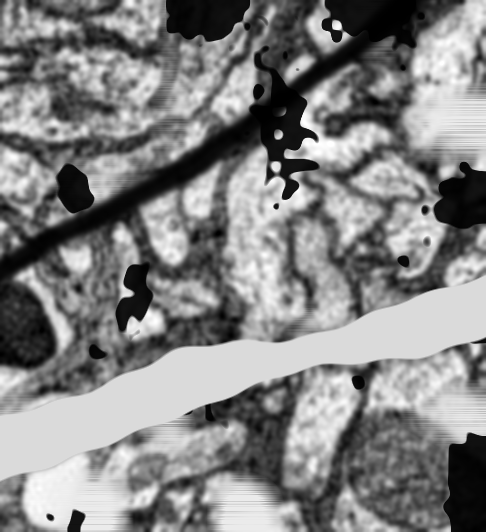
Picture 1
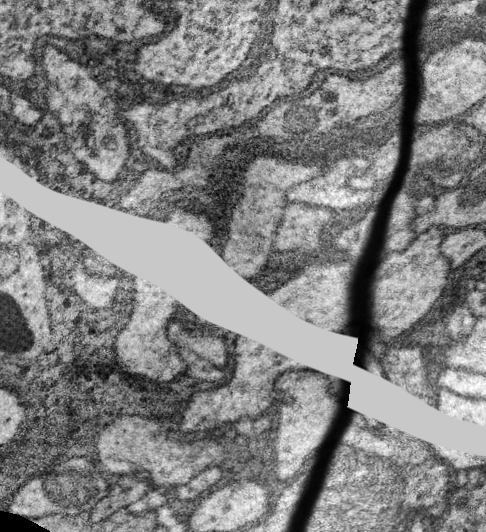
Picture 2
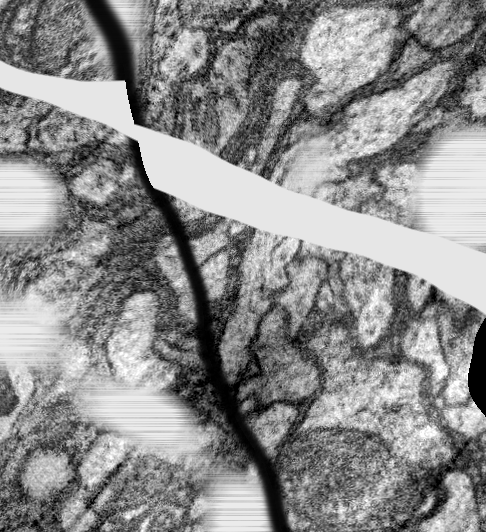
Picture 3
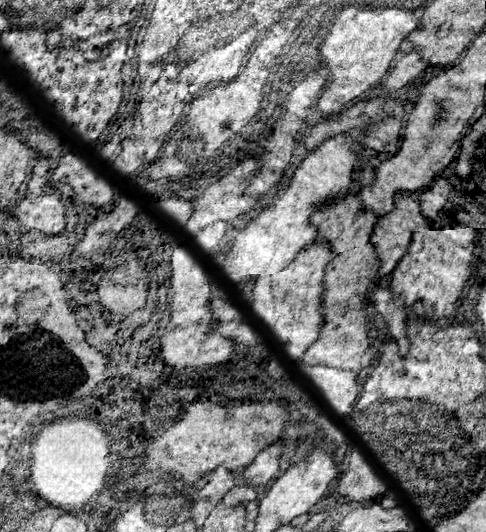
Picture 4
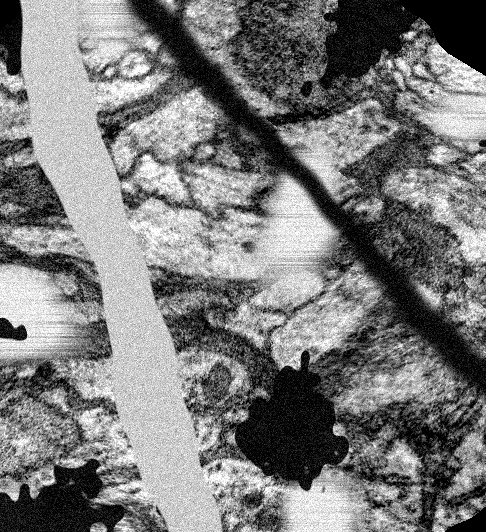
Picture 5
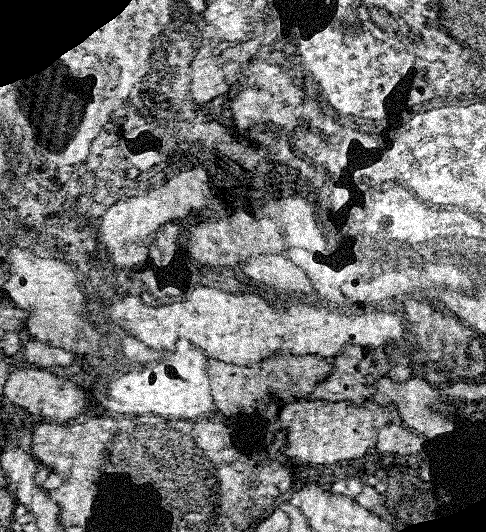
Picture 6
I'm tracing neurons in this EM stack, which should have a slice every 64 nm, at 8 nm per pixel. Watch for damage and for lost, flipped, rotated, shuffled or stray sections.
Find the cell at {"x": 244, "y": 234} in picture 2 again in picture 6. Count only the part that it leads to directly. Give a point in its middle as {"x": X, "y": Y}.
{"x": 292, "y": 222}

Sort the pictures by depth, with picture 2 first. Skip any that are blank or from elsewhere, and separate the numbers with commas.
2, 6, 4, 1, 5, 3

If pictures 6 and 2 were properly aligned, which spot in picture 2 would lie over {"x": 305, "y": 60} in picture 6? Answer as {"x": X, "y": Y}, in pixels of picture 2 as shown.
{"x": 148, "y": 82}

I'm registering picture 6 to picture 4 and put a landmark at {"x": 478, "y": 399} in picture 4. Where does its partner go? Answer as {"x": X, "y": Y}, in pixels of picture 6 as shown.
{"x": 232, "y": 520}

